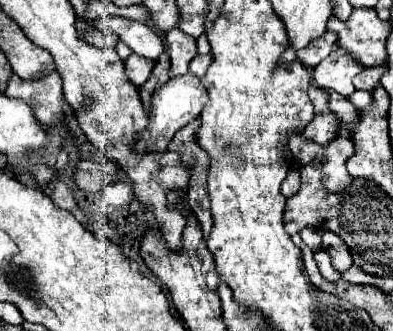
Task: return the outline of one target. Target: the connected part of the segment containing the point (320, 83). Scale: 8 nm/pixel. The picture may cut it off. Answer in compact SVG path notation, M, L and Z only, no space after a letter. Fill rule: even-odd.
M336 49L316 65L312 85L326 91L332 89L344 97L350 97L354 93L352 79L358 71L362 71L362 65L354 63L354 59L346 55L346 51Z

